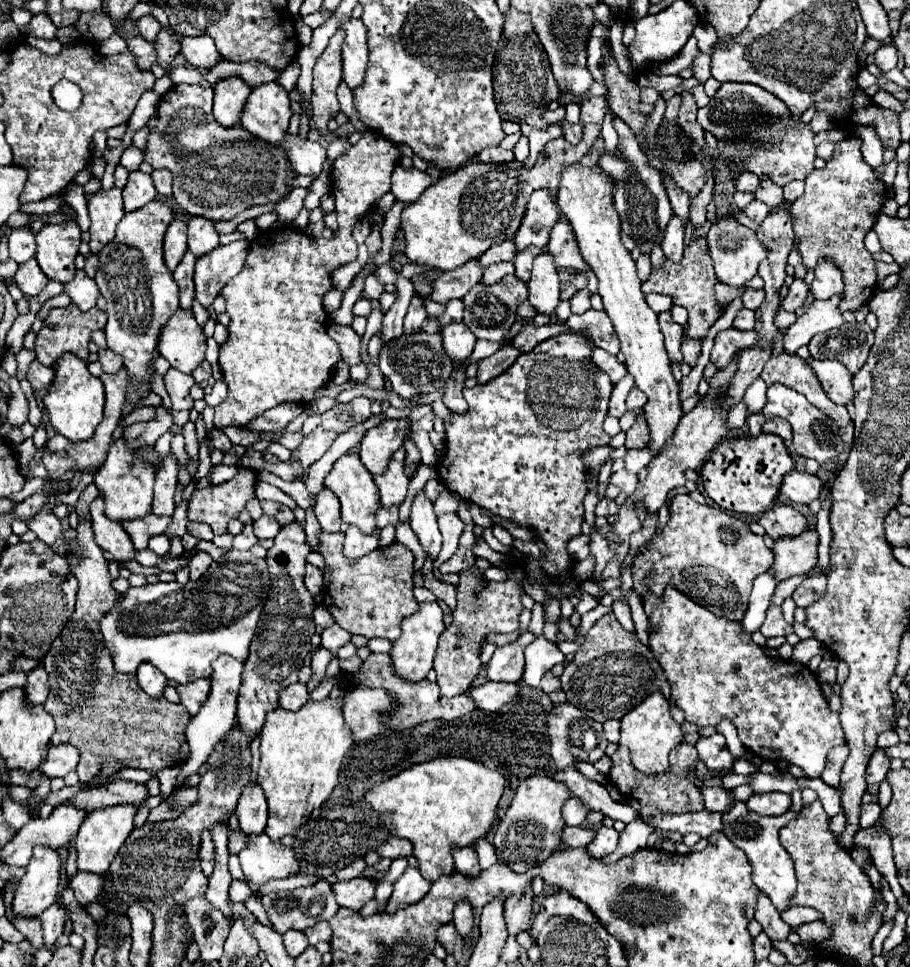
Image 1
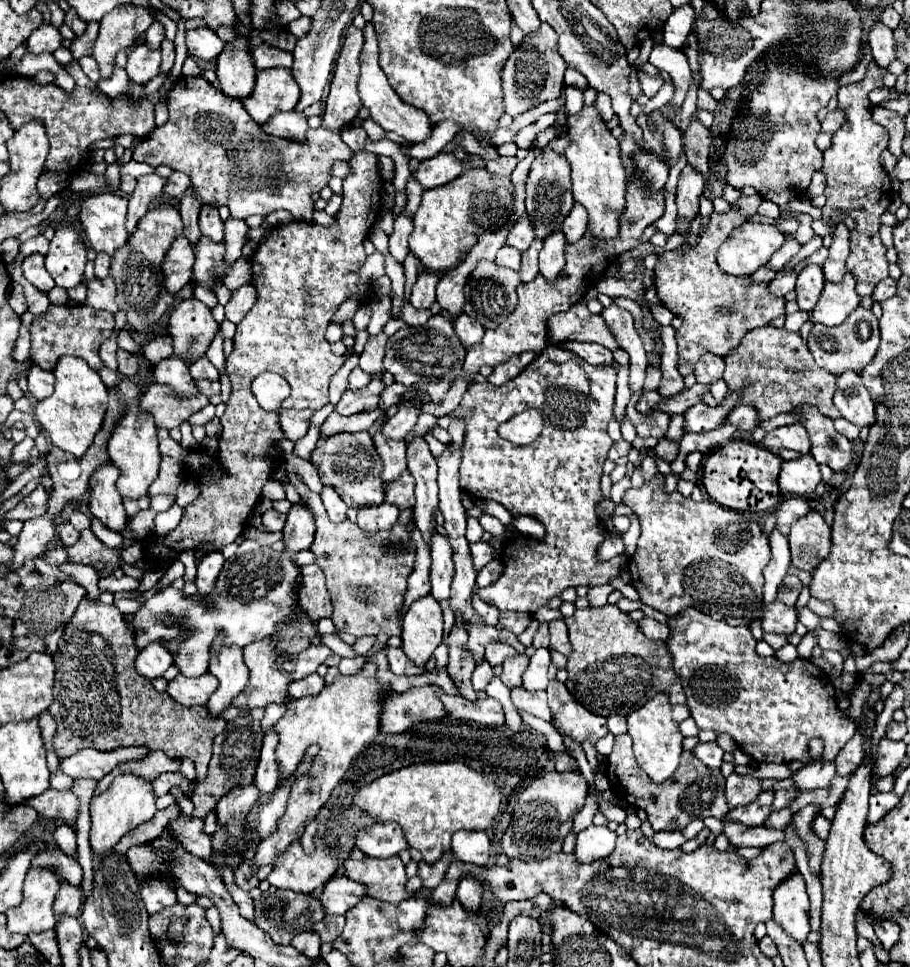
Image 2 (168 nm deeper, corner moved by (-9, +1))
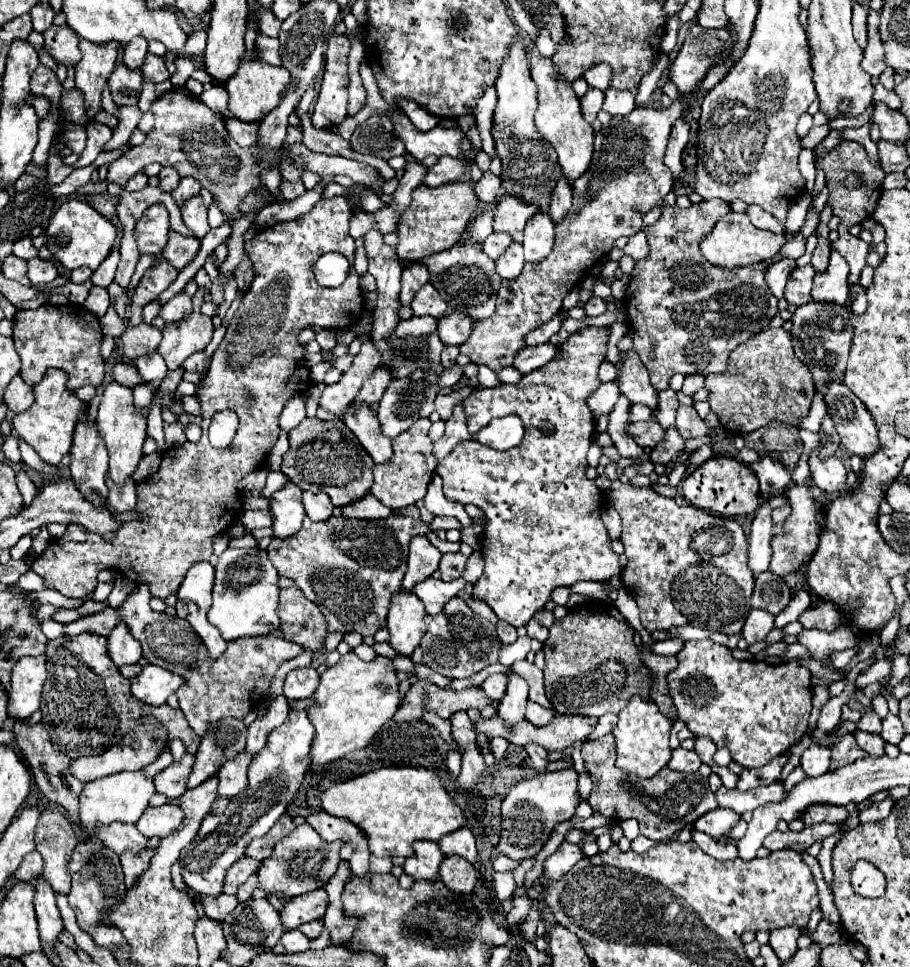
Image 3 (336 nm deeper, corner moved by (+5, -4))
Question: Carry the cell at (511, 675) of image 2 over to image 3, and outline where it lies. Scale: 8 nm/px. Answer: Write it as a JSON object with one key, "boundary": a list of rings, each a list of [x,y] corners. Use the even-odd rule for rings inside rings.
{"boundary":[[[492,674],[484,680],[482,684],[482,690],[486,692],[488,698],[492,700],[502,700],[504,692],[506,692],[506,684],[508,684],[508,678],[504,674]]]}

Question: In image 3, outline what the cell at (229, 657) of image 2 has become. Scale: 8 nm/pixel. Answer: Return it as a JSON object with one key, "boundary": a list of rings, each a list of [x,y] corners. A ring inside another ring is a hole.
{"boundary":[[[194,564],[178,590],[176,616],[188,620],[206,644],[210,656],[218,658],[226,648],[226,640],[206,618],[206,610],[212,604],[212,584],[214,574],[204,570],[202,564]]]}

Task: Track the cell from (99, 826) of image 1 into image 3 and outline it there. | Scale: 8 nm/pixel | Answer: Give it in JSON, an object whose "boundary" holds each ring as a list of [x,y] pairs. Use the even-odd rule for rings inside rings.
{"boundary":[[[144,770],[116,772],[112,776],[86,782],[84,790],[80,794],[80,820],[86,828],[94,828],[96,824],[110,824],[116,820],[134,824],[146,810],[154,792],[156,792],[154,782],[152,782],[152,778],[146,776]]]}

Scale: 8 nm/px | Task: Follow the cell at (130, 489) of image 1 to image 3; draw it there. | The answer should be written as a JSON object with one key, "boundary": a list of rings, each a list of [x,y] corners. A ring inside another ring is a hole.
{"boundary":[[[110,382],[104,390],[104,396],[102,396],[102,402],[98,408],[96,424],[98,424],[100,436],[106,442],[108,454],[110,454],[108,474],[112,480],[122,484],[124,480],[128,480],[134,474],[138,460],[142,458],[142,444],[146,440],[146,416],[134,406],[132,390],[120,386],[118,382]]]}

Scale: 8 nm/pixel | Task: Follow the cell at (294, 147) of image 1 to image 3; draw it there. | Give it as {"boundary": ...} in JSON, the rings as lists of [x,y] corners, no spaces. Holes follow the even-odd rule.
{"boundary":[[[236,118],[226,122],[226,132],[228,136],[242,148],[254,146],[258,138],[258,122],[240,122]]]}

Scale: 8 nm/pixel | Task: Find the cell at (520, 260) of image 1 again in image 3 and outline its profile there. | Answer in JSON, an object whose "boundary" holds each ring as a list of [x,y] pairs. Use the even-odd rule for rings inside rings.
{"boundary":[[[512,242],[506,248],[506,252],[496,260],[496,272],[506,280],[516,278],[522,272],[522,266],[524,266],[524,252],[522,244],[518,242]]]}

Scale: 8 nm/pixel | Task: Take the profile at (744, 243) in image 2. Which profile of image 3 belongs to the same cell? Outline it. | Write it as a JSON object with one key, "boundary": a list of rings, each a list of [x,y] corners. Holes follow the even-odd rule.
{"boundary":[[[730,212],[728,216],[722,216],[714,224],[714,228],[702,238],[700,250],[710,264],[720,266],[720,268],[736,268],[736,266],[764,262],[764,260],[774,258],[780,252],[780,248],[784,246],[784,242],[786,242],[784,234],[774,234],[770,230],[758,230],[752,226],[746,214]]]}

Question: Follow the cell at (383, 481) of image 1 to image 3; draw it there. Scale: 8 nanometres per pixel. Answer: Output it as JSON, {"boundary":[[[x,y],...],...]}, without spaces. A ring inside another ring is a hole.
{"boundary":[[[350,404],[348,412],[344,412],[344,424],[354,432],[354,436],[360,440],[376,464],[388,462],[392,458],[392,438],[382,434],[380,420],[372,406]]]}

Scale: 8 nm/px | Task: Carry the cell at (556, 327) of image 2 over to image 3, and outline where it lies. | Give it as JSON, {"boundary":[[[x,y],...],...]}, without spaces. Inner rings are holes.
{"boundary":[[[634,350],[622,352],[624,366],[620,370],[620,392],[632,402],[632,404],[646,404],[652,412],[658,408],[658,392],[652,388],[648,372],[644,364],[640,364],[640,358]]]}

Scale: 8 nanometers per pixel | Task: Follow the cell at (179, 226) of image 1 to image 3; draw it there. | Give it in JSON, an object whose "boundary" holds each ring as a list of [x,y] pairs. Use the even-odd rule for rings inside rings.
{"boundary":[[[162,260],[160,264],[152,266],[144,278],[140,280],[140,284],[136,286],[134,290],[134,296],[132,296],[132,304],[130,304],[130,322],[136,326],[142,322],[140,314],[142,314],[142,308],[150,302],[154,302],[158,298],[160,292],[164,292],[178,276],[178,270],[172,268],[166,260]]]}

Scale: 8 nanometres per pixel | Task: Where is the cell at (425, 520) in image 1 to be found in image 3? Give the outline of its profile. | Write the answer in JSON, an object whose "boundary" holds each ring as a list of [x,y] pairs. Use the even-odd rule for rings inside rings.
{"boundary":[[[428,578],[416,586],[414,594],[424,602],[426,612],[434,616],[444,610],[444,606],[464,588],[464,584],[466,584],[464,580],[462,582],[440,582],[440,580]]]}

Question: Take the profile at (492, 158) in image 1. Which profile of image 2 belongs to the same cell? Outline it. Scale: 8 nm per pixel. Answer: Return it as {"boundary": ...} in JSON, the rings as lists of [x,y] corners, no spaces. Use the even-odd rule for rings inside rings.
{"boundary":[[[496,157],[494,161],[486,163],[486,169],[494,175],[510,175],[518,165],[518,157]]]}

